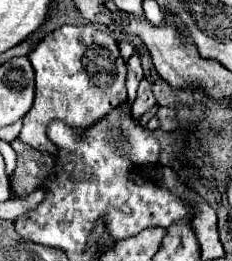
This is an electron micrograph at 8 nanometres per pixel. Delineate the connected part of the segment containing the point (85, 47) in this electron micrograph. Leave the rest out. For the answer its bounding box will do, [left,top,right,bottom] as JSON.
[19,25,125,153]

